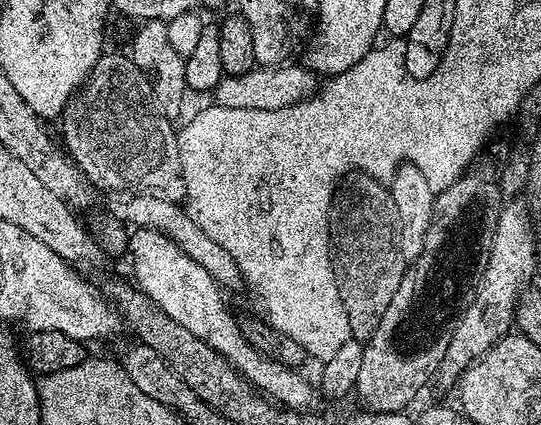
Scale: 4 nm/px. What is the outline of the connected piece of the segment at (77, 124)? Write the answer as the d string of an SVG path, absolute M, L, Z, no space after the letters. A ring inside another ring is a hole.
M126 54L99 56L95 68L91 70L79 90L67 102L61 116L63 123L62 146L83 173L83 178L92 187L103 193L144 193L167 199L171 203L182 204L187 194L187 184L183 182L183 170L179 160L179 140L172 120L166 119L156 110L155 96L151 94L151 83L147 76L137 69L137 65ZM151 147L159 159L147 160Z

